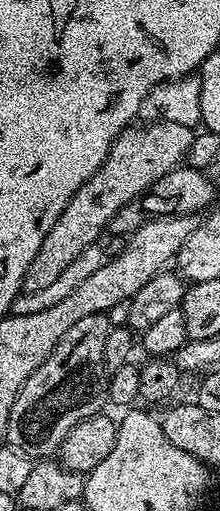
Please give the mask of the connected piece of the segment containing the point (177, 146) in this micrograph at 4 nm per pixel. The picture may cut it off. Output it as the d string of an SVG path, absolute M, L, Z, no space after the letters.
M159 120L142 126L146 128L138 127L125 128L116 137L106 161L98 167L96 174L72 194L56 226L52 226L48 238L44 238L44 246L40 246L36 258L32 258L28 274L24 274L23 293L47 289L68 266L81 261L82 255L101 238L102 232L104 236L118 210L139 199L157 180L164 178L164 174L185 161L196 135L195 129L180 126L180 122Z

